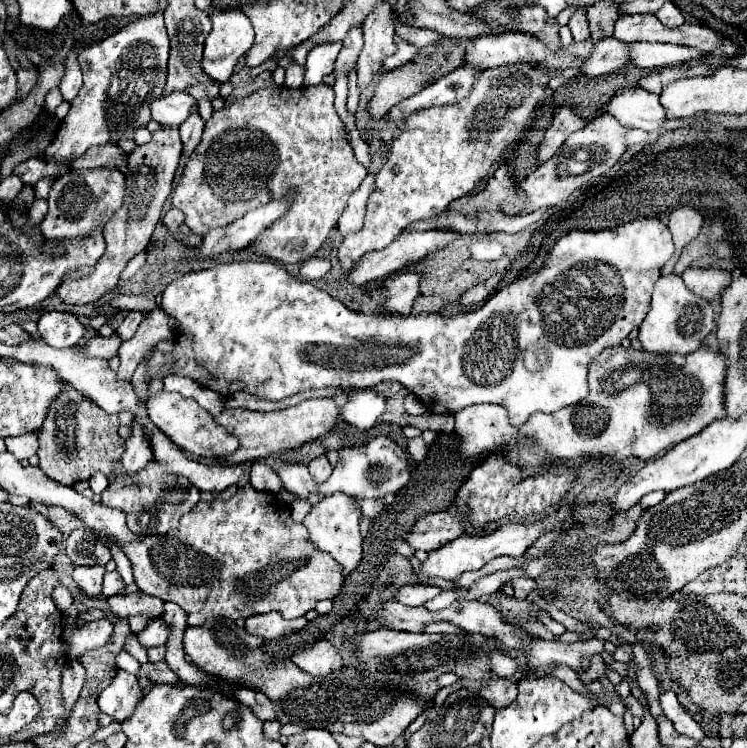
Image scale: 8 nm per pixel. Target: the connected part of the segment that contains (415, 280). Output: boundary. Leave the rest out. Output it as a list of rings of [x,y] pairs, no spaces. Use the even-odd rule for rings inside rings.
[[[404,272],[394,280],[384,282],[384,294],[386,294],[386,310],[390,314],[410,314],[410,308],[420,294],[420,274],[416,272]]]

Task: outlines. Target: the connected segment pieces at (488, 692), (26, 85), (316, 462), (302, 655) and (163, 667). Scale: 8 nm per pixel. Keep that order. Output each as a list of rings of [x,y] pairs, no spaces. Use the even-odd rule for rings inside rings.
[[[490,678],[480,688],[480,696],[484,696],[484,700],[488,700],[496,710],[512,704],[516,700],[516,694],[518,694],[516,684],[506,678]]]
[[[32,66],[32,68],[18,68],[18,86],[20,86],[20,100],[28,96],[28,92],[36,86],[36,80],[38,80],[38,68]]]
[[[326,454],[316,456],[316,458],[308,464],[308,470],[310,470],[310,474],[316,478],[316,482],[322,482],[322,480],[326,480],[326,478],[332,474],[332,466],[330,466]]]
[[[320,638],[320,642],[316,640],[308,646],[300,646],[300,650],[292,654],[292,662],[302,672],[308,672],[312,676],[326,676],[344,666],[338,650],[324,638]]]
[[[146,662],[146,664],[142,664],[142,672],[140,672],[142,676],[148,676],[150,678],[150,682],[164,682],[164,684],[178,684],[180,682],[180,678],[178,678],[178,674],[166,664],[166,662],[156,662],[156,664],[152,664],[152,662]]]

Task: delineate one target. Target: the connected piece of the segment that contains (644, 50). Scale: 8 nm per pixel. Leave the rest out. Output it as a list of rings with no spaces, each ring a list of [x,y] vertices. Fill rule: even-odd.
[[[634,42],[630,44],[630,64],[638,68],[662,68],[668,64],[688,62],[702,58],[704,52],[692,50],[690,46],[678,44],[650,44],[650,42]]]

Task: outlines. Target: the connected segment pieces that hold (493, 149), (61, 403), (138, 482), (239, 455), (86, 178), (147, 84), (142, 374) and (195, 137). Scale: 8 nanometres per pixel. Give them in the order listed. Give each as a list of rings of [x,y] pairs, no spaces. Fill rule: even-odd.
[[[518,62],[518,64],[504,64],[496,68],[486,68],[468,98],[458,104],[450,106],[430,106],[410,114],[404,120],[404,126],[398,134],[392,136],[386,162],[382,164],[380,172],[376,174],[376,186],[368,198],[364,228],[356,234],[350,234],[338,248],[340,266],[348,272],[356,258],[366,254],[368,250],[386,248],[408,224],[416,220],[428,220],[442,214],[448,204],[456,198],[462,198],[474,192],[482,180],[488,178],[494,164],[502,158],[508,146],[520,142],[524,130],[530,128],[534,110],[544,102],[546,88],[548,88],[548,70],[544,66],[532,66],[532,62]],[[392,166],[398,166],[400,172],[394,174]]]
[[[66,384],[64,390],[56,396],[56,402],[50,404],[44,426],[38,434],[40,468],[48,478],[54,478],[62,484],[88,480],[94,472],[110,476],[114,472],[114,464],[124,454],[124,438],[120,438],[118,428],[118,414],[106,414],[100,410],[100,406],[90,402],[88,396]]]
[[[148,462],[138,474],[128,478],[124,478],[120,466],[116,466],[116,472],[108,480],[110,486],[102,492],[102,504],[120,508],[128,518],[128,528],[136,534],[166,534],[168,530],[174,530],[180,518],[200,500],[200,490],[196,490],[188,478],[168,474],[168,470],[156,466],[156,462]]]
[[[332,398],[304,400],[296,406],[276,410],[276,412],[252,412],[252,410],[226,408],[220,416],[216,416],[216,422],[220,422],[228,432],[232,432],[240,438],[240,448],[232,456],[220,458],[220,462],[244,464],[244,462],[254,462],[258,458],[268,458],[278,452],[298,450],[304,444],[314,442],[322,434],[328,434],[340,420],[340,412],[342,412],[342,408]]]
[[[70,170],[68,174],[54,180],[50,196],[48,196],[48,212],[40,222],[40,232],[50,240],[62,238],[88,238],[98,228],[104,228],[112,214],[122,206],[126,196],[126,180],[120,170]]]
[[[160,12],[138,18],[120,32],[82,50],[78,64],[84,74],[84,86],[72,100],[72,108],[60,122],[52,144],[46,148],[48,162],[70,166],[70,162],[82,156],[90,146],[118,144],[122,138],[134,138],[134,132],[152,120],[150,102],[162,96],[168,50],[170,40]]]
[[[148,358],[138,366],[136,374],[132,376],[132,386],[136,390],[136,394],[146,400],[148,398],[148,382],[146,382],[146,366],[148,366]]]
[[[192,114],[192,118],[188,118],[180,128],[180,138],[182,138],[182,162],[188,162],[190,154],[196,150],[196,146],[200,144],[202,138],[202,130],[204,130],[204,122],[200,118],[200,114]]]

